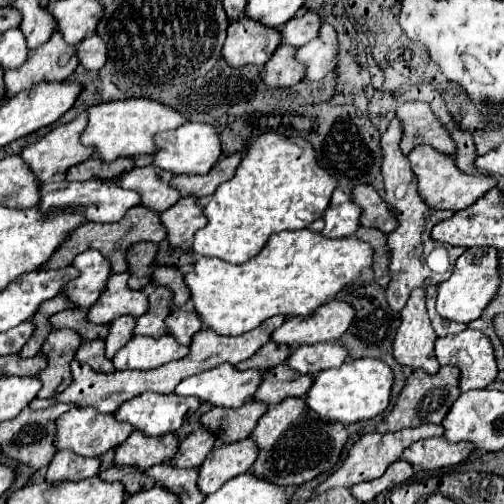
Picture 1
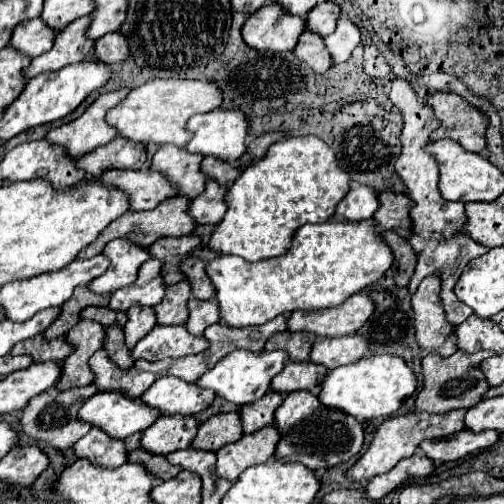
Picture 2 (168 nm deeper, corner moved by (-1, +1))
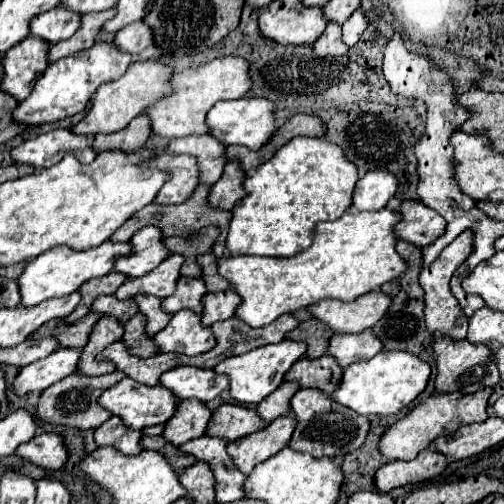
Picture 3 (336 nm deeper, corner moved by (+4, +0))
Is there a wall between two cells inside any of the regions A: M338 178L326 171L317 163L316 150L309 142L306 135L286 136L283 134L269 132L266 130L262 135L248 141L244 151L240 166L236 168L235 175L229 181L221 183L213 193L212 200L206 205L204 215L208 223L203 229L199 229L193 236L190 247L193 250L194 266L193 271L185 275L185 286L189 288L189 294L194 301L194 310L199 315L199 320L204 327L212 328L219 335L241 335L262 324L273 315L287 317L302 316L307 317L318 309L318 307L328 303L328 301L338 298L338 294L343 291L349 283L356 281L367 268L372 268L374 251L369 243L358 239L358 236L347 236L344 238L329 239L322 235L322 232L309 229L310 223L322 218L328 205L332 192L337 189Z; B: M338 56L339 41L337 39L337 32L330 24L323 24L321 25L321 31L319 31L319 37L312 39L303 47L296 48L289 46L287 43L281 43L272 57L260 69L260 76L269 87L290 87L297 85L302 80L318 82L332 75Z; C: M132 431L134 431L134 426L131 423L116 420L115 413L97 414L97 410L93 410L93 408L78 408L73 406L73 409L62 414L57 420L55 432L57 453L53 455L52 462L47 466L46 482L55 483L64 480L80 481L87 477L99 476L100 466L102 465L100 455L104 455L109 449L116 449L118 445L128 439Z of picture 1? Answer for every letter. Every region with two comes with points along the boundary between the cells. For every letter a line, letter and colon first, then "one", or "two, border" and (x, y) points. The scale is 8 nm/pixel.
A: two, border (307, 228), (274, 232), (259, 253), (239, 264), (216, 256), (194, 257)
B: two, border (297, 48), (295, 56), (304, 66), (305, 79)
C: two, border (57, 450), (70, 449), (74, 453), (85, 457), (99, 456)

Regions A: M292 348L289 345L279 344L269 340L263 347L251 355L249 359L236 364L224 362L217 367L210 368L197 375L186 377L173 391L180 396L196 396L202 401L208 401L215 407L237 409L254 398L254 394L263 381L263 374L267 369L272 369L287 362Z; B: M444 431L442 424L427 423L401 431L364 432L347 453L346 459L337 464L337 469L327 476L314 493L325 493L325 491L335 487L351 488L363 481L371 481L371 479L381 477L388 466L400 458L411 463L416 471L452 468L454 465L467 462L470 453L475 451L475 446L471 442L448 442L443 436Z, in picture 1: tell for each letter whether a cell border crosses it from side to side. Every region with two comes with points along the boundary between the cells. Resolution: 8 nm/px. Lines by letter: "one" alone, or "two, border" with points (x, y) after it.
A: two, border (234, 366), (240, 370), (258, 368), (263, 373)
B: two, border (442, 436), (431, 436), (412, 442), (402, 452), (401, 457)

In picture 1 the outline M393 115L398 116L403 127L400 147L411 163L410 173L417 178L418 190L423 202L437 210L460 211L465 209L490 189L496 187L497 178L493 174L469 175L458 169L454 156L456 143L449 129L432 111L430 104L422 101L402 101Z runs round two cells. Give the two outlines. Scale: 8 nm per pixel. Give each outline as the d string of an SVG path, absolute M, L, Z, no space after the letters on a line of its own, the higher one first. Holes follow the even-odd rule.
M402 101L393 115L398 116L403 127L400 147L404 154L419 145L429 145L441 153L456 156L457 148L449 129L432 111L430 104L422 101Z
M419 145L407 154L411 163L410 173L417 178L418 190L423 202L437 210L460 211L465 209L490 189L496 187L497 178L493 174L469 175L458 169L453 156L441 153L429 145Z

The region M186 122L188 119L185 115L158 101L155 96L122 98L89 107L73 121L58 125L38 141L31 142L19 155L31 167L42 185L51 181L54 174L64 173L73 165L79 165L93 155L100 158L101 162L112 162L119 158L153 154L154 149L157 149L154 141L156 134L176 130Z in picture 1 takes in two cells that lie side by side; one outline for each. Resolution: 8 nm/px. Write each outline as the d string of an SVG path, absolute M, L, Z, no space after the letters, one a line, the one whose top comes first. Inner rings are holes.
M129 97L103 102L88 108L88 124L80 136L83 146L91 146L101 162L112 162L119 158L133 158L142 154L153 154L157 145L154 136L163 131L176 130L188 122L177 109L151 98Z
M82 111L73 121L54 127L38 141L31 142L30 145L21 150L19 153L21 159L31 167L41 185L51 181L54 174L64 173L73 165L79 165L93 157L95 150L91 146L83 146L80 139L88 124L88 118L88 111Z

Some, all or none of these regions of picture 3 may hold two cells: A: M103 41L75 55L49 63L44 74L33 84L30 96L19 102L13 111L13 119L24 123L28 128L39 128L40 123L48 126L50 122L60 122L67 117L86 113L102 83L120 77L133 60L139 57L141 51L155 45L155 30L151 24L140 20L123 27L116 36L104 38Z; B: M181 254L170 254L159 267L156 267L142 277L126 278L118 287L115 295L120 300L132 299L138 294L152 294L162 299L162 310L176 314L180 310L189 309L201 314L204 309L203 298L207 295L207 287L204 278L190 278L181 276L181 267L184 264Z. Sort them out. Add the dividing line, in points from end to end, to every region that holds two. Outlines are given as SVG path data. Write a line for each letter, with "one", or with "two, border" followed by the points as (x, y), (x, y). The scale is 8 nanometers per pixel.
A: two, border (112, 38), (116, 45), (137, 57)
B: two, border (181, 276), (176, 282), (175, 289), (162, 300)

